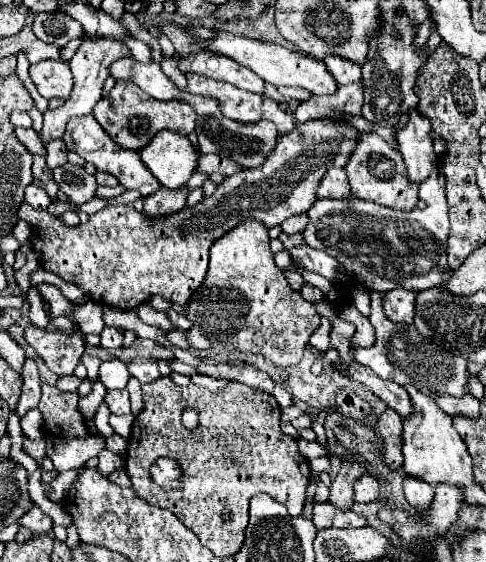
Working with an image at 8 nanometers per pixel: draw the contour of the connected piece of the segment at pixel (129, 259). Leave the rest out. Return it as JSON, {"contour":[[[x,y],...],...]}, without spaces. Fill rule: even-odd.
{"contour":[[[305,123],[291,135],[277,141],[269,157],[253,169],[225,177],[213,195],[203,197],[195,207],[175,215],[147,221],[131,205],[111,205],[89,215],[87,223],[67,227],[59,217],[21,205],[19,217],[31,225],[31,247],[43,269],[53,271],[63,281],[75,283],[101,305],[115,309],[135,309],[151,295],[161,295],[169,303],[183,305],[203,283],[209,265],[209,247],[227,231],[247,219],[257,219],[265,227],[281,225],[291,215],[299,215],[315,203],[319,181],[331,167],[345,167],[359,131],[347,123]]]}

